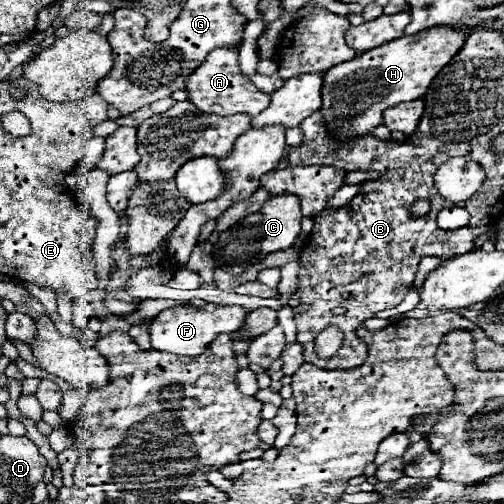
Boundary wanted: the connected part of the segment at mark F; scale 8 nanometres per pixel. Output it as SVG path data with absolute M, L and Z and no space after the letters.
M207 303L201 309L195 309L193 305L181 305L161 311L159 317L151 323L149 335L151 345L157 351L167 351L173 355L199 355L217 335L221 333L235 333L243 327L243 321L247 317L247 311L243 307L223 307L223 305L211 305Z

